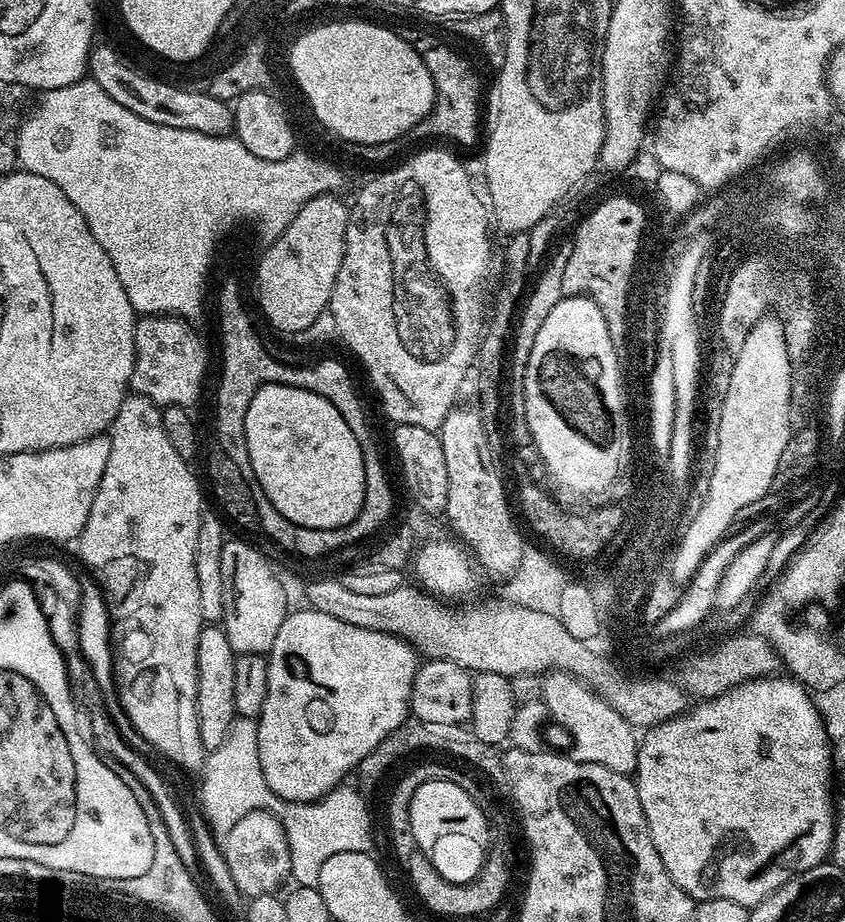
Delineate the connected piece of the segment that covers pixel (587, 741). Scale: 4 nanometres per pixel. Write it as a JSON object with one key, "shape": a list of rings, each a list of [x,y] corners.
{"shape":[[[553,670],[543,677],[540,699],[544,701],[549,717],[553,721],[556,719],[568,731],[572,739],[570,755],[573,760],[606,766],[606,770],[614,770],[623,776],[635,773],[638,762],[637,733],[600,693],[569,672]]]}

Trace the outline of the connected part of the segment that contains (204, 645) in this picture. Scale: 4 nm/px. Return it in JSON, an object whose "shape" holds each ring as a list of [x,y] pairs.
{"shape":[[[205,626],[198,634],[196,650],[196,713],[198,734],[202,738],[205,753],[218,750],[230,734],[230,726],[238,719],[234,706],[234,666],[237,653],[230,646],[223,627]]]}

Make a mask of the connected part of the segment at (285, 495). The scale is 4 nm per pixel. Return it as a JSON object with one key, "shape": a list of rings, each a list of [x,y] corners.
{"shape":[[[264,384],[250,398],[250,406],[246,410],[246,446],[250,450],[250,462],[254,466],[254,474],[271,502],[283,516],[290,518],[298,526],[307,528],[341,528],[346,526],[360,512],[364,501],[364,455],[362,446],[358,446],[358,438],[354,438],[354,430],[346,426],[346,418],[338,414],[338,410],[322,394],[311,392],[305,388],[298,388],[295,384]]]}

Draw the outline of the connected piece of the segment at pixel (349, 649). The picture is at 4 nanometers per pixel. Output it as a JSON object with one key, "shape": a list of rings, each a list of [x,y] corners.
{"shape":[[[311,610],[304,612],[293,611],[282,622],[282,630],[278,630],[278,638],[274,638],[274,646],[266,653],[268,657],[268,689],[266,702],[262,706],[256,725],[258,738],[258,758],[262,766],[262,774],[266,778],[266,786],[270,786],[272,796],[290,802],[308,804],[312,800],[319,800],[329,790],[343,785],[348,775],[355,773],[360,767],[362,758],[386,738],[399,724],[404,723],[410,716],[410,701],[412,699],[412,683],[416,677],[418,667],[418,653],[411,644],[399,640],[385,632],[362,630],[362,626],[350,626],[350,622],[338,622],[338,618],[330,618],[330,614],[322,614]]]}

